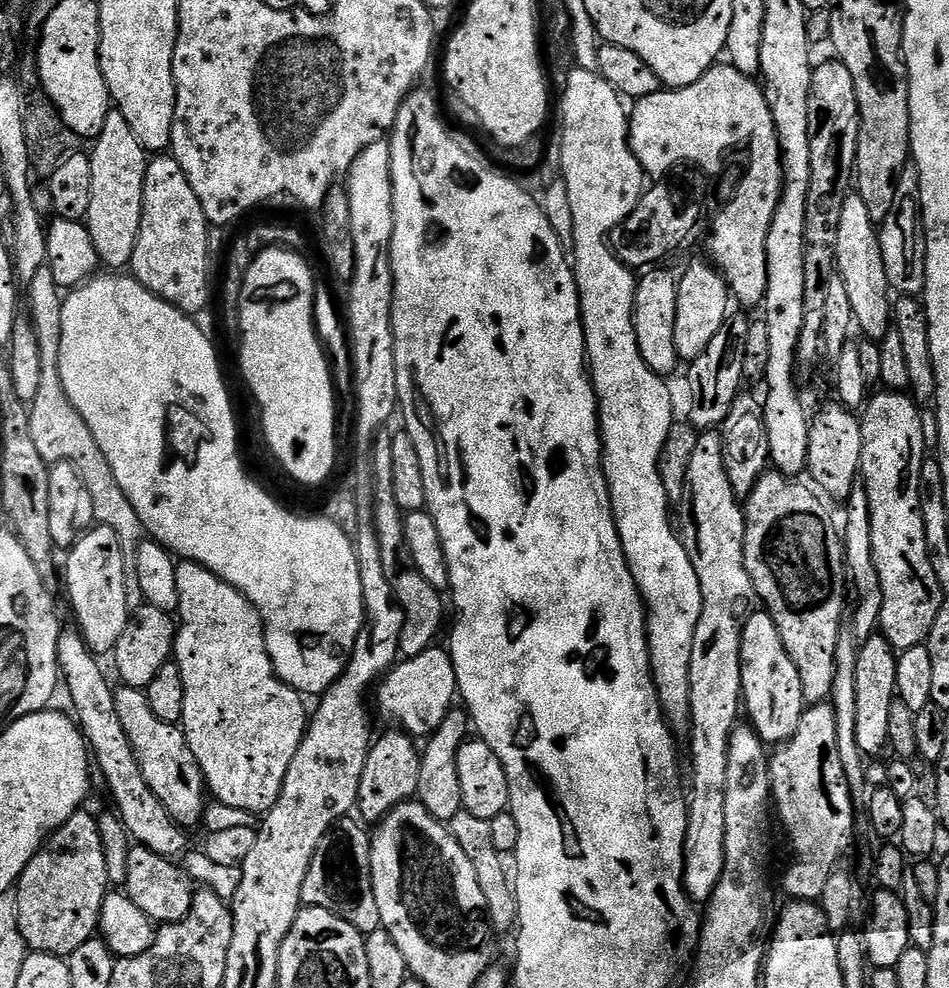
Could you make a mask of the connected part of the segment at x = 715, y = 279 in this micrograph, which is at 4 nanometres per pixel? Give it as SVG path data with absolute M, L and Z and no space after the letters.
M711 263L692 264L685 270L684 276L679 277L680 285L678 286L678 306L676 307L676 317L674 318L674 346L678 350L681 361L691 362L696 359L699 353L706 350L706 346L710 346L710 340L714 338L722 325L730 316L728 310L728 300L730 304L730 296L728 291L728 283L724 281L723 276Z

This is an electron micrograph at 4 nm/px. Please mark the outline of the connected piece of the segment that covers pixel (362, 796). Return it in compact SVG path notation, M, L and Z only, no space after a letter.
M403 730L391 731L386 733L385 736L377 735L375 737L373 746L368 751L366 766L362 766L362 782L358 786L356 808L358 809L359 819L368 826L379 824L381 820L386 818L386 814L390 814L390 810L394 810L394 806L409 803L416 796L418 790L421 749L418 747L417 741L409 736L407 732Z

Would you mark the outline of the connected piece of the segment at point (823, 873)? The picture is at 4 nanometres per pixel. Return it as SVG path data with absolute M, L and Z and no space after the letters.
M831 703L805 707L798 722L798 730L794 730L791 738L771 753L768 776L772 780L770 800L775 815L776 812L780 815L780 824L792 847L792 865L784 872L784 892L796 902L819 901L822 886L826 886L826 878L830 878L830 874L841 867L843 860L840 859L851 850L852 839L856 836L857 805L846 782L846 770L842 770L842 757L838 755L838 730L834 724Z

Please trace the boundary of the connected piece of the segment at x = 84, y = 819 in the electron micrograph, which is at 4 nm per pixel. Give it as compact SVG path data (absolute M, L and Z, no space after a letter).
M81 810L66 821L57 832L48 837L38 854L26 866L26 870L16 881L14 895L18 906L18 930L22 930L25 944L33 952L67 957L82 946L82 942L97 935L102 914L102 902L110 891L106 854L102 846L100 821L88 810Z

